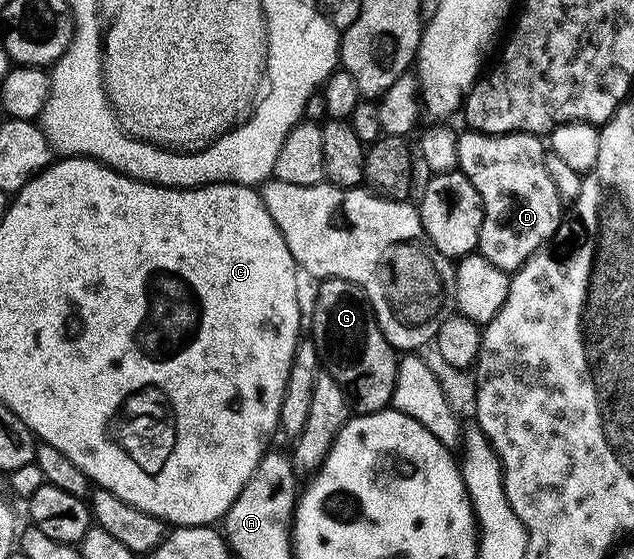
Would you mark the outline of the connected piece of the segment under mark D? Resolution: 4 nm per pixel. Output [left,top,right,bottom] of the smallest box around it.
[455,129,565,273]

